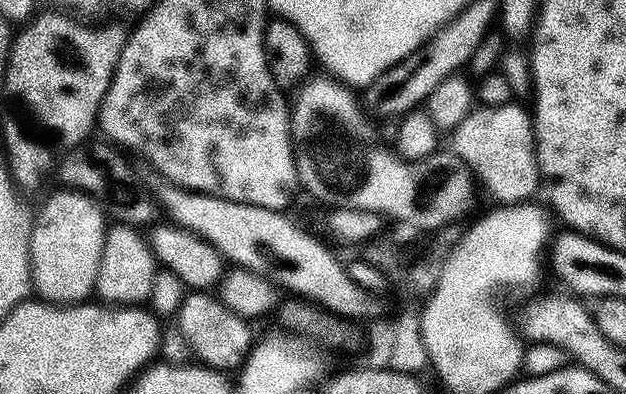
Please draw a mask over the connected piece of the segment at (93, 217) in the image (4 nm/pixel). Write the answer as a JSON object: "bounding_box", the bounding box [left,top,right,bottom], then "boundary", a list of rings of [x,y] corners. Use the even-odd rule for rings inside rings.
{"bounding_box":[30,188,107,304],"boundary":[[[58,188],[32,218],[30,232],[30,280],[37,297],[51,304],[82,304],[94,294],[96,272],[100,268],[100,256],[104,252],[107,215],[88,194],[78,190]]]}

